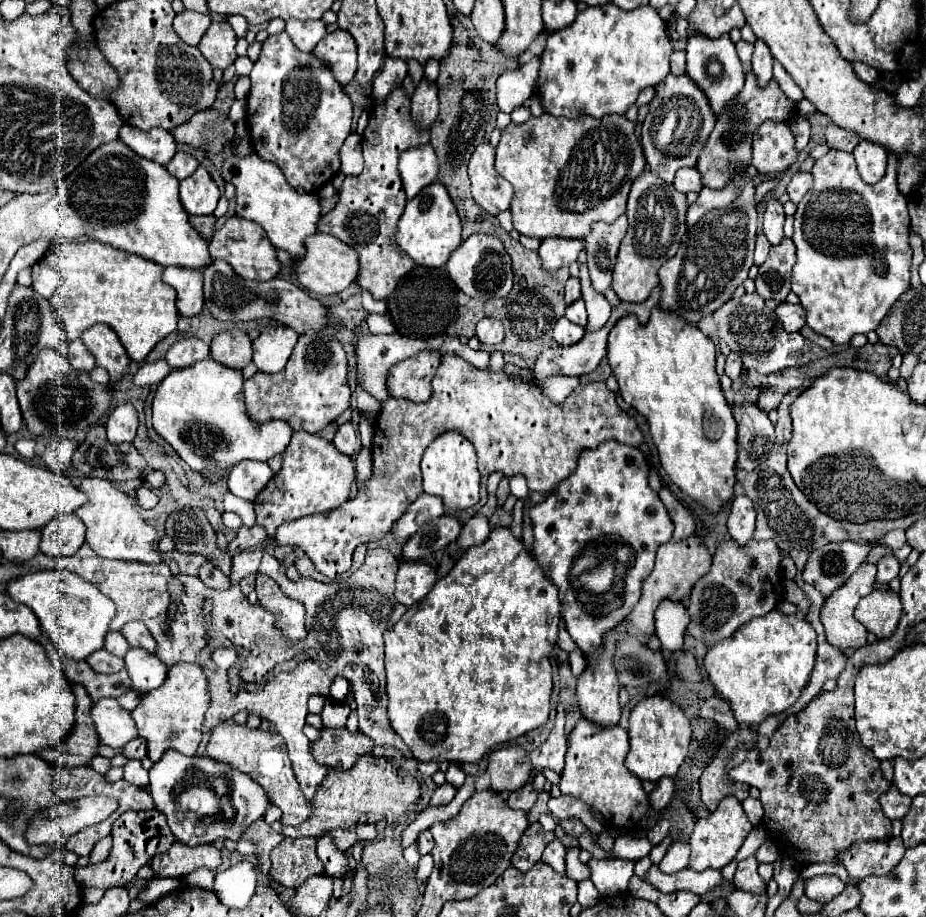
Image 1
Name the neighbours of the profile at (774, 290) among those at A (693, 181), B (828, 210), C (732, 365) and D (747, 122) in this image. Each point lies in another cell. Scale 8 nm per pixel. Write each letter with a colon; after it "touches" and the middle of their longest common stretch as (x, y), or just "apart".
A: apart
B: touches (794, 262)
C: apart
D: apart

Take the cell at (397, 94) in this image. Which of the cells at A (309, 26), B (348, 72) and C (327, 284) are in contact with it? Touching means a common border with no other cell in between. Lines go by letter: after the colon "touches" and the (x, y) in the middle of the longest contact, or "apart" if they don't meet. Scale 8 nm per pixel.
A: apart
B: apart
C: touches (348, 245)

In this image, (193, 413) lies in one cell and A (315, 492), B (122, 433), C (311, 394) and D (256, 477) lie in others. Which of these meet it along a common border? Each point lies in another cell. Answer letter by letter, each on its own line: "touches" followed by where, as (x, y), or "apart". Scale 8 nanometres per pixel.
A: touches (289, 443)
B: apart
C: touches (255, 421)
D: touches (242, 460)

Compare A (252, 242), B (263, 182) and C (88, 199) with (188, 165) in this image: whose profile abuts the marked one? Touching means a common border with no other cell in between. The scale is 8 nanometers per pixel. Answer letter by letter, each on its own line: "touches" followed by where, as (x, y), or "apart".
A: apart
B: apart
C: touches (171, 175)

